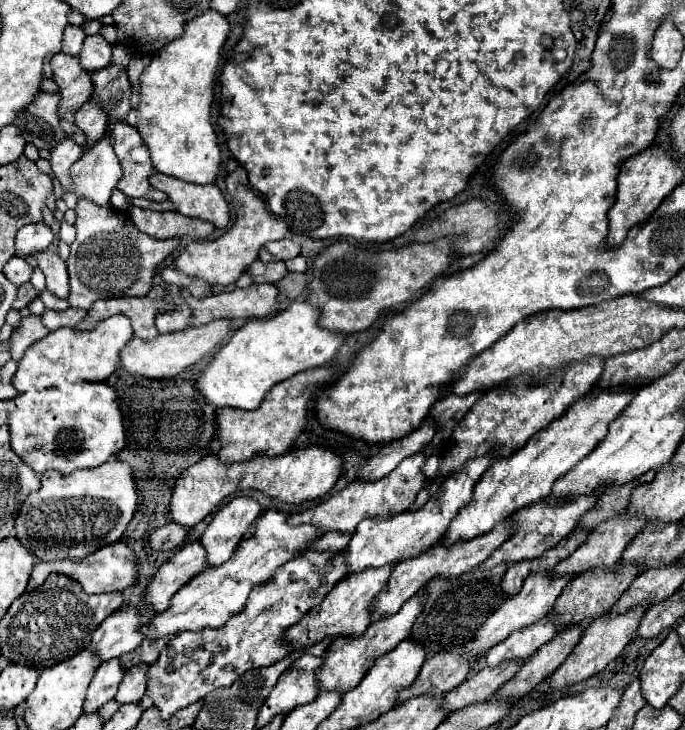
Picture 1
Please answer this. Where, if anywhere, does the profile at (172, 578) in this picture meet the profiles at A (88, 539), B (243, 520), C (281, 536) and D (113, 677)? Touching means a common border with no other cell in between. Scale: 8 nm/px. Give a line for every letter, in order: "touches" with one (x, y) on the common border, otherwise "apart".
A: apart
B: touches (205, 552)
C: touches (181, 588)
D: apart

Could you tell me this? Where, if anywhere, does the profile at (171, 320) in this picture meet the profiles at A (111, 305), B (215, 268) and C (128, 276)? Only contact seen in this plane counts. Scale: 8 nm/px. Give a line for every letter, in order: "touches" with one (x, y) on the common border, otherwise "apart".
A: touches (159, 313)
B: apart
C: apart

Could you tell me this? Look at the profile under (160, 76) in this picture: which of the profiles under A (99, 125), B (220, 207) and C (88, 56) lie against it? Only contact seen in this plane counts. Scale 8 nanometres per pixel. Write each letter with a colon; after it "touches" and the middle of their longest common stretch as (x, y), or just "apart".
A: apart
B: touches (183, 179)
C: apart

